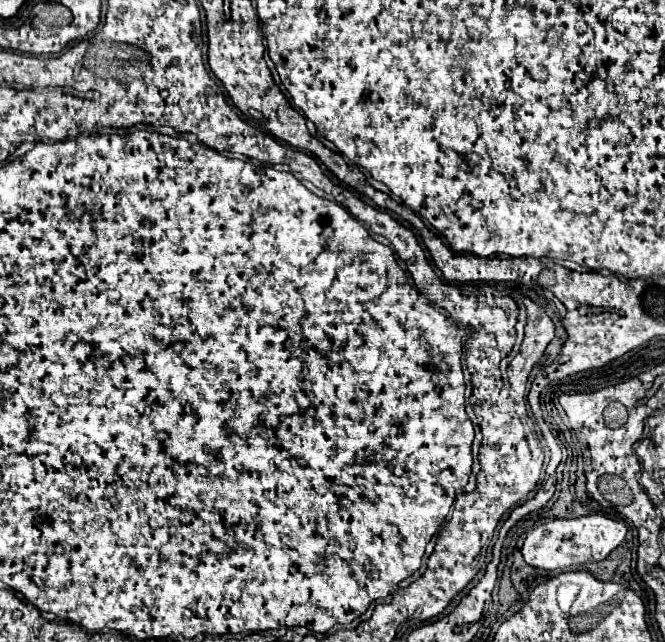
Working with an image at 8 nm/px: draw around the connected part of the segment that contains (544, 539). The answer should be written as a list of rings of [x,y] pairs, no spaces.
[[[585,515],[579,519],[553,519],[533,529],[523,543],[523,557],[537,569],[573,569],[605,559],[627,535],[627,527],[605,515]]]

